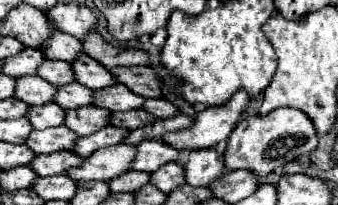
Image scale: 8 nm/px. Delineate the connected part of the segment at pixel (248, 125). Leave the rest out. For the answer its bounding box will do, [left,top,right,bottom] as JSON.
[223,107,317,177]

